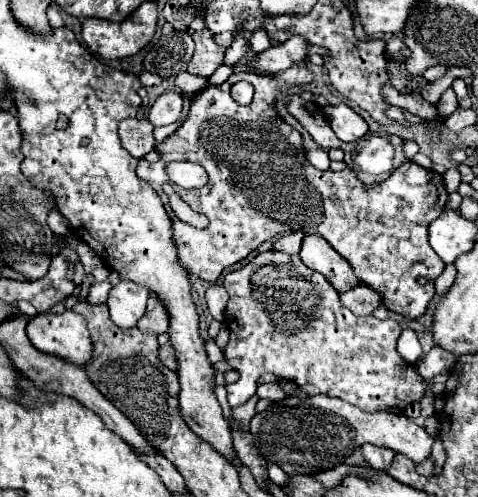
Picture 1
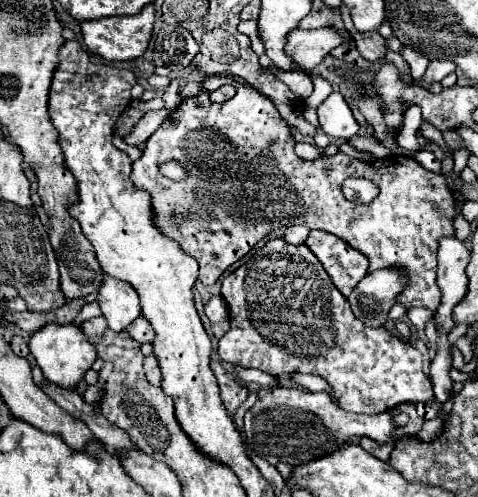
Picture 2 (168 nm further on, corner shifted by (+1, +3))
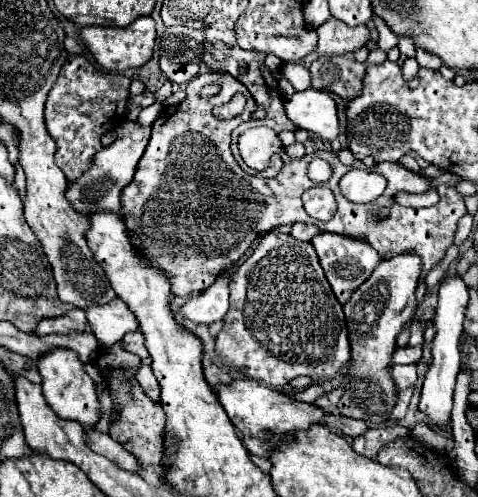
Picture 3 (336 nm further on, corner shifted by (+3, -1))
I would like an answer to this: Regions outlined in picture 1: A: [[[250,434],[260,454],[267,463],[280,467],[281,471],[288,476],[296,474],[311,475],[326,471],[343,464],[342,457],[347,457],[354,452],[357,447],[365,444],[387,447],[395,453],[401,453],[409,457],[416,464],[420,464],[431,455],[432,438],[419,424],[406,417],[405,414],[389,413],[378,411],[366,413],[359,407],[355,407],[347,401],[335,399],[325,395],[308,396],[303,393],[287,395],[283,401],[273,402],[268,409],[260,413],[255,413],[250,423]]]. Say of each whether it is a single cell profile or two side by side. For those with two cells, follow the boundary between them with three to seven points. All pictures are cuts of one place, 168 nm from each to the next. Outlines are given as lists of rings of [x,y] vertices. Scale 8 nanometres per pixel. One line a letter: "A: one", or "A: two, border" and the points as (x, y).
A: one

